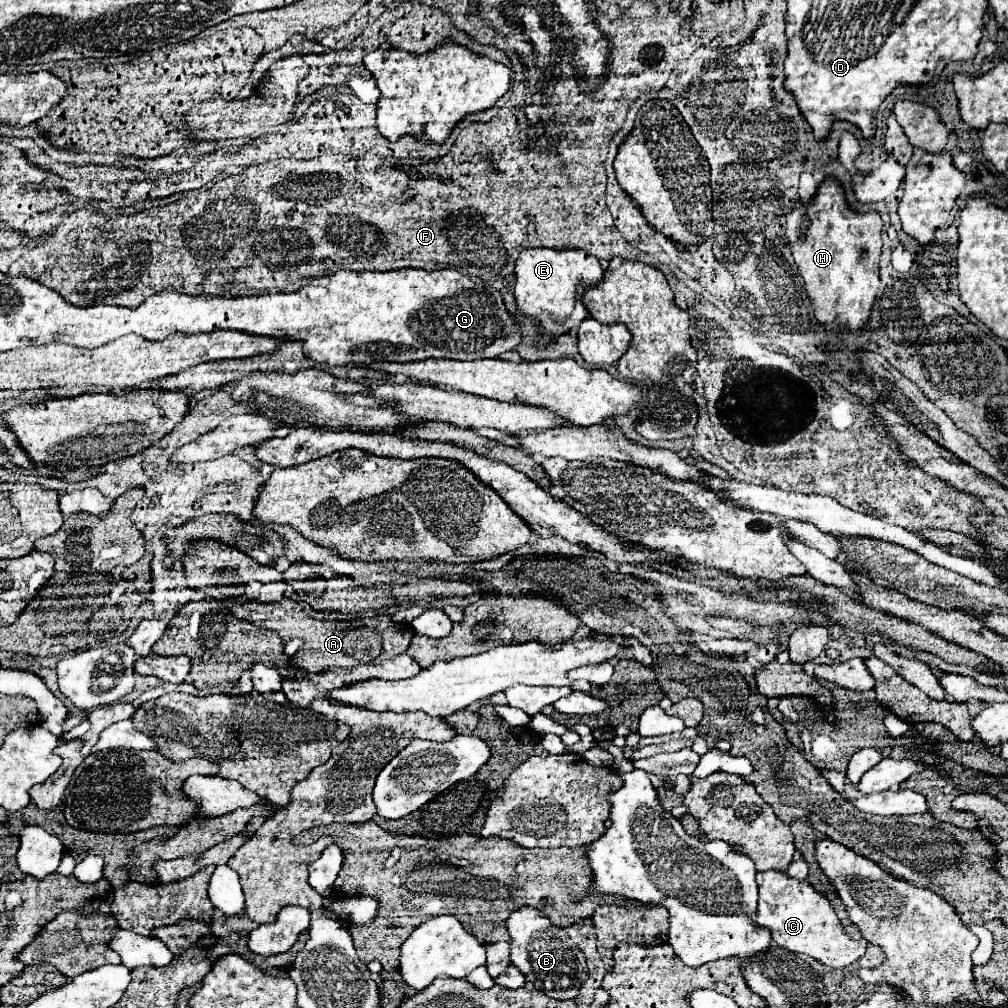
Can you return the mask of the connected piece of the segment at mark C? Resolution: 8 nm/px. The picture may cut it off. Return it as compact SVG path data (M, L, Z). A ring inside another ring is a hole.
M768 870L756 874L758 884L758 910L754 924L760 928L768 928L772 940L798 954L806 954L816 958L828 968L844 968L862 958L868 942L864 938L852 940L844 934L836 912L824 894L816 892L808 882L800 882L794 878L786 878L782 872Z

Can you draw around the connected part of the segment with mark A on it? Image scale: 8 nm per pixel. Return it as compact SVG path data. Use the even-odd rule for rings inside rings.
M284 598L282 602L274 604L240 604L234 600L226 600L226 606L246 622L256 626L264 626L266 630L274 630L284 642L292 638L302 638L302 646L296 656L290 660L290 666L304 668L310 672L326 672L330 668L350 668L356 664L380 664L392 656L406 652L414 630L406 624L392 622L390 616L374 616L368 620L368 628L354 628L354 622L328 622L328 620L314 620L310 618L300 604Z

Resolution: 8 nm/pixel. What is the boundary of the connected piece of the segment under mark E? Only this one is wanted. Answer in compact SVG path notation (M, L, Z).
M530 248L520 254L514 274L516 274L516 286L514 286L516 312L538 320L540 338L536 342L536 348L542 350L554 338L562 336L564 332L570 332L588 316L588 310L582 304L582 294L588 286L598 286L602 282L604 270L592 254L582 250L556 252L548 248L536 248L536 250Z

